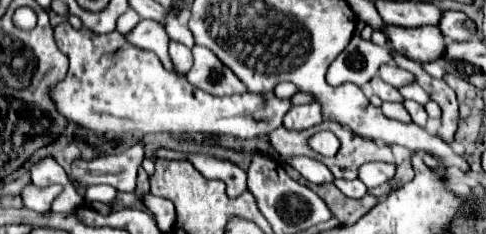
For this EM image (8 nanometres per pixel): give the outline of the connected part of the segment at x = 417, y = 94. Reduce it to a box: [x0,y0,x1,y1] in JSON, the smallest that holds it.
[399,83,429,105]

